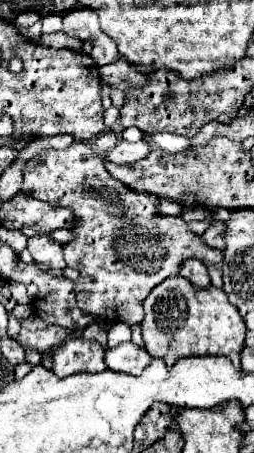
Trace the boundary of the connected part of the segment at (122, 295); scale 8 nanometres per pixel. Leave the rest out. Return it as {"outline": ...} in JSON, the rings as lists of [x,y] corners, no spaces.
{"outline":[[[83,141],[31,159],[23,171],[21,191],[75,213],[73,239],[63,245],[63,255],[67,267],[79,271],[75,279],[77,305],[85,315],[99,315],[95,321],[139,325],[143,321],[143,299],[163,279],[177,275],[181,261],[189,257],[205,263],[213,287],[223,287],[223,253],[211,249],[201,235],[189,231],[189,225],[181,217],[161,215],[157,211],[157,197],[135,193],[121,181],[115,181],[105,169],[103,153]]]}

